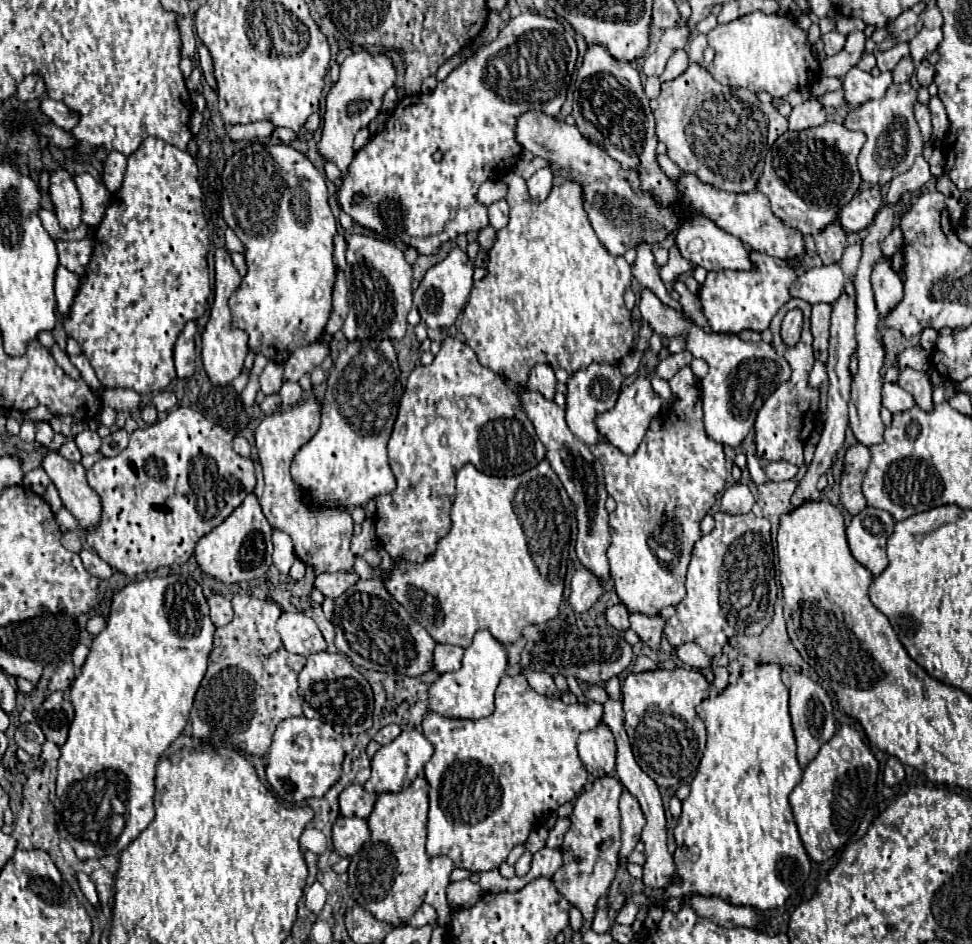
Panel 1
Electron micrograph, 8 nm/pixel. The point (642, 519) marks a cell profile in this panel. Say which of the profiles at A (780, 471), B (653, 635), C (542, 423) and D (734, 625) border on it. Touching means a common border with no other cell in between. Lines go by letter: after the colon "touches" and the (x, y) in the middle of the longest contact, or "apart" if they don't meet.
A: apart
B: touches (644, 613)
C: touches (607, 548)
D: touches (687, 569)

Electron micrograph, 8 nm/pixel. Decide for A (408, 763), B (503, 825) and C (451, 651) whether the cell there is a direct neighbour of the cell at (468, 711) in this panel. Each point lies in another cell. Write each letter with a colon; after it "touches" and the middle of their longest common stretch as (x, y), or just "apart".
A: apart
B: touches (471, 718)
C: touches (460, 665)

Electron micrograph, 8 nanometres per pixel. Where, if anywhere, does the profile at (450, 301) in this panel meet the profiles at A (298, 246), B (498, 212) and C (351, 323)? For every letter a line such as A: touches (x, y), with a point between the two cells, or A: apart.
A: apart
B: apart
C: touches (412, 299)

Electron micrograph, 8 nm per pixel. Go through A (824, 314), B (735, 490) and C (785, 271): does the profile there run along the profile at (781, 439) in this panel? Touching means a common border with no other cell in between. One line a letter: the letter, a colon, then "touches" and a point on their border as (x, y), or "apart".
A: touches (811, 334)
B: apart
C: touches (778, 310)

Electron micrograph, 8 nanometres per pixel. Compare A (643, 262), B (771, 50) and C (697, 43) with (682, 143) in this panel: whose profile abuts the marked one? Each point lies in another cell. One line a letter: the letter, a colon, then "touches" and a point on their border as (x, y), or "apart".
A: apart
B: touches (725, 84)
C: touches (697, 63)

